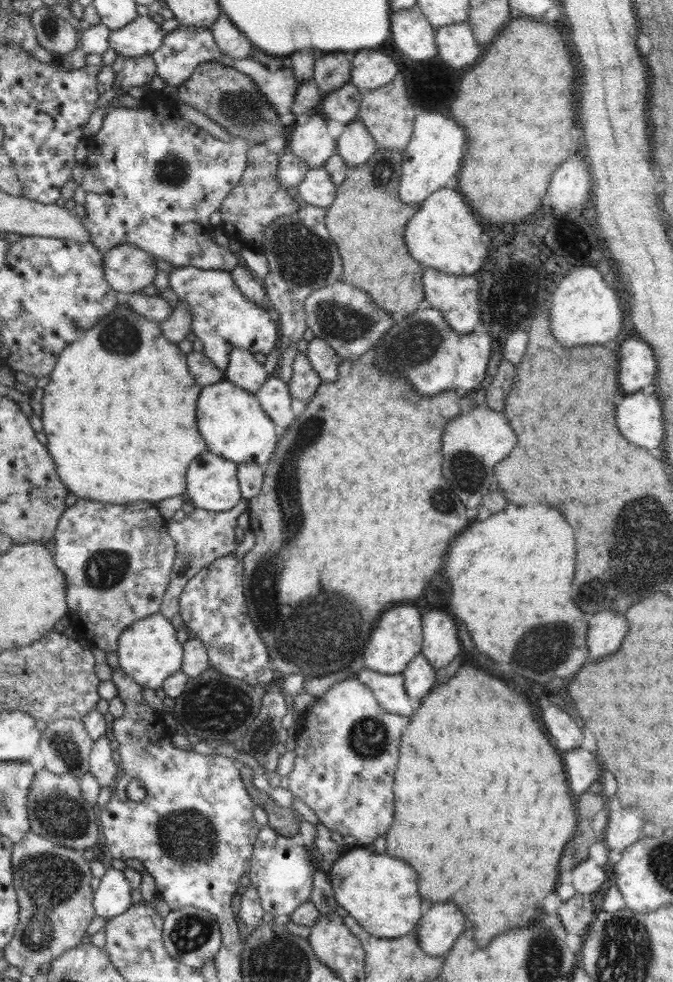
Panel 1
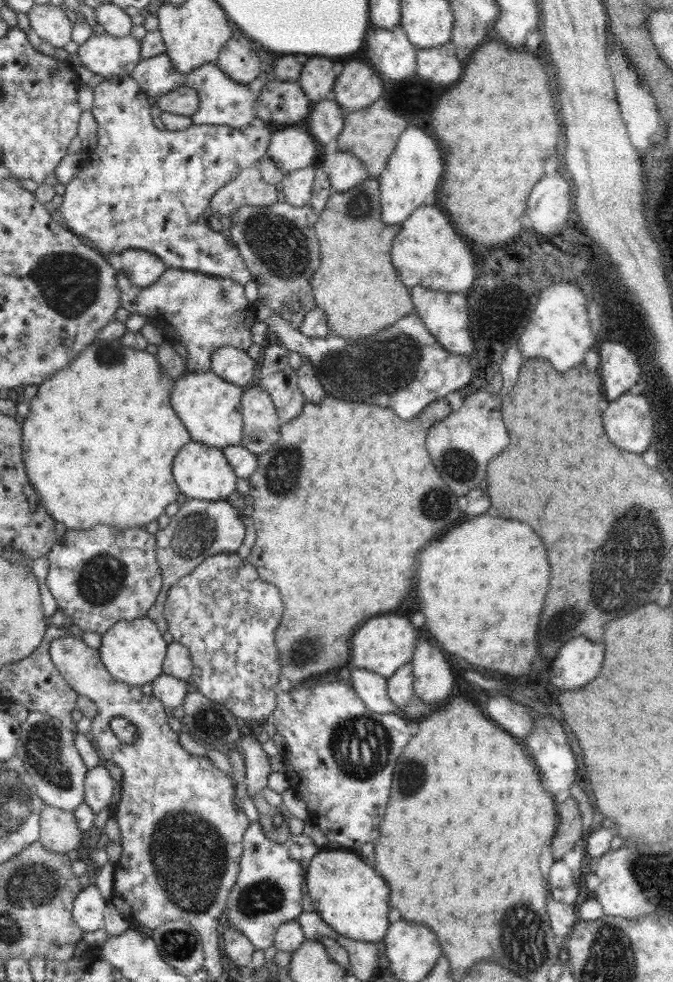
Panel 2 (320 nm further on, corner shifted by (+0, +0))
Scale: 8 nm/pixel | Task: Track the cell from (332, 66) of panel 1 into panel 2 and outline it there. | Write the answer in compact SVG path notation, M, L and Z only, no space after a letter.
M310 58L301 68L298 83L309 100L316 104L332 96L336 77L328 58Z

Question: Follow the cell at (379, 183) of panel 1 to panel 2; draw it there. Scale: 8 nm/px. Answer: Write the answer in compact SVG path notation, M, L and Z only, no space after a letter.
M370 176L364 182L357 184L356 187L344 193L333 192L327 200L324 210L320 212L320 218L315 224L316 238L319 240L320 258L321 263L319 269L312 275L311 287L313 290L313 297L315 300L315 306L321 308L326 315L328 328L336 334L338 337L344 337L348 339L352 338L364 338L366 336L372 336L380 330L384 330L393 324L396 324L397 320L404 318L405 316L412 315L414 313L413 300L411 299L409 290L403 285L403 282L399 279L399 273L395 269L395 266L391 261L391 249L393 245L394 237L400 232L401 224L384 224L381 214L381 202L380 202L380 183L378 177Z

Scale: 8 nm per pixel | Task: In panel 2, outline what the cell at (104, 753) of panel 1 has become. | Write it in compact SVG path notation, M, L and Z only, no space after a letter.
M104 764L90 768L85 776L85 802L94 814L98 814L103 808L110 806L110 800L114 796L115 780L112 779Z

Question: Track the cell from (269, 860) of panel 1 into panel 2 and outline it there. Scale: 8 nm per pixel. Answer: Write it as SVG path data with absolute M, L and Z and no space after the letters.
M259 821L250 822L241 843L240 870L229 892L225 912L229 927L240 929L252 946L266 951L273 946L277 929L303 913L302 884L306 871L299 861L290 858L287 845L270 840L264 834Z

